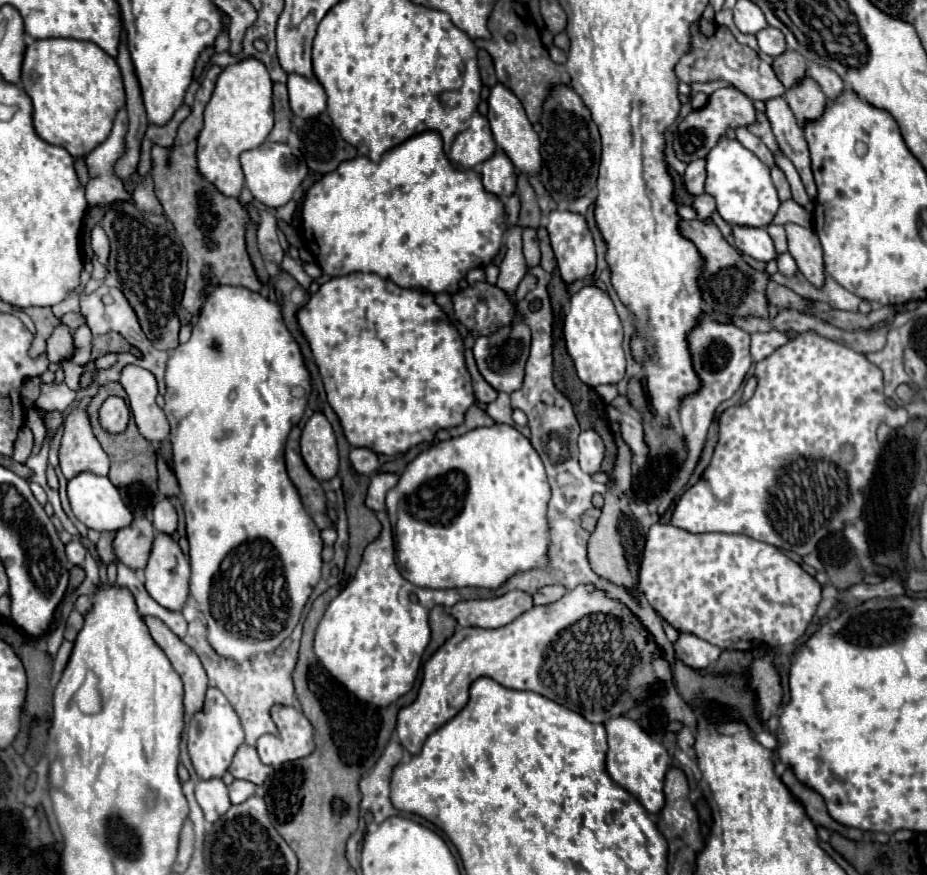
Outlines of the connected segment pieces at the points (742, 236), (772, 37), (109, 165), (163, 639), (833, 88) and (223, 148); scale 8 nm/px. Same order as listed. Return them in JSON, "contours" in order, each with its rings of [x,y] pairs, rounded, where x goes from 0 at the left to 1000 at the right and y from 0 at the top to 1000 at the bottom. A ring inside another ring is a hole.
{"contours":[[[[791,258],[791,272],[793,281],[802,288],[812,293],[814,297],[830,299],[838,295],[838,288],[834,283],[834,274],[827,267],[825,261],[812,261],[812,258]]],[[[832,30],[817,37],[817,48],[819,48],[819,55],[832,66],[838,66],[840,62],[845,62],[849,57],[847,55],[847,41],[843,39],[843,34],[836,34]]],[[[131,123],[124,133],[120,155],[105,167],[94,181],[98,208],[94,210],[94,229],[98,235],[113,235],[122,229],[140,229],[141,223],[135,219],[133,208],[122,201],[122,187],[133,176],[133,155],[137,151],[137,126]]],[[[154,704],[154,711],[159,713],[161,725],[167,731],[167,736],[172,741],[176,741],[176,745],[184,754],[189,768],[195,773],[197,789],[200,789],[197,791],[197,807],[200,807],[202,818],[208,818],[210,814],[217,811],[221,789],[225,784],[223,770],[217,761],[217,754],[195,729],[191,729],[182,720],[182,715],[176,709],[172,709],[167,704]]],[[[873,73],[873,82],[871,85],[875,89],[879,89],[879,94],[883,94],[883,101],[888,103],[888,107],[892,107],[894,117],[901,117],[912,105],[909,91],[894,78],[886,78],[881,73]]],[[[264,66],[241,78],[232,94],[228,114],[221,121],[221,144],[215,153],[215,197],[243,224],[258,224],[262,194],[258,176],[286,162],[294,146],[294,94],[288,78],[277,66]]]]}

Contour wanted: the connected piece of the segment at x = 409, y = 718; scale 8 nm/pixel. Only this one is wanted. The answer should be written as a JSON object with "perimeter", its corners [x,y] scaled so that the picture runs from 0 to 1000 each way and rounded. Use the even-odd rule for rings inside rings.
{"perimeter":[[[622,670],[614,674],[597,690],[575,693],[547,715],[523,720],[523,718],[493,718],[491,725],[458,757],[456,782],[446,805],[435,809],[428,818],[428,837],[433,850],[443,859],[452,862],[463,839],[487,823],[506,800],[506,782],[519,773],[532,775],[551,789],[579,791],[622,816],[640,827],[650,827],[657,821],[672,818],[676,811],[717,795],[726,784],[726,759],[717,752],[717,745],[704,734],[694,711],[681,702],[676,693],[655,683],[650,674],[638,674],[638,670]]]}

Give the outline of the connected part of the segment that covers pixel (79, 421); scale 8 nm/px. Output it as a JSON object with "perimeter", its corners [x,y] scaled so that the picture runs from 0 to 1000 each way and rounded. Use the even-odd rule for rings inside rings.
{"perimeter":[[[96,455],[87,457],[87,462],[70,480],[64,528],[72,549],[81,546],[81,542],[87,542],[90,537],[107,544],[115,544],[118,539],[118,523],[100,498],[96,475],[92,473],[94,459]]]}

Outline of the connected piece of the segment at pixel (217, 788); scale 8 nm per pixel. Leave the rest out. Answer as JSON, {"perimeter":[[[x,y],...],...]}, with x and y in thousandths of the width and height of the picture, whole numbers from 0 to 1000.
{"perimeter":[[[238,889],[215,891],[210,898],[210,912],[213,912],[213,917],[225,939],[236,937],[245,928],[245,923],[249,921],[247,910],[245,910],[245,901]]]}

